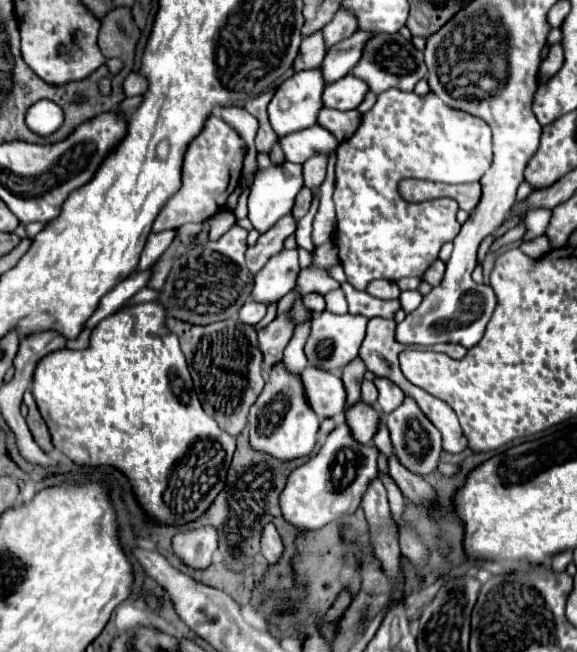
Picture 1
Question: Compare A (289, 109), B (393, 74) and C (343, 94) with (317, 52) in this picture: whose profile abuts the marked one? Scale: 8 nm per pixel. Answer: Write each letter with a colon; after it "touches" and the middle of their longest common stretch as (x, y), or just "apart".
A: touches (306, 69)
B: apart
C: apart

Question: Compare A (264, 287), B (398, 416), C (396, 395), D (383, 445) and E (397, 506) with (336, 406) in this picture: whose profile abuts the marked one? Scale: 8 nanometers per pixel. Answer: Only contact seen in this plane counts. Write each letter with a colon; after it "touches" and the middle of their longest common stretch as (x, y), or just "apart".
A: apart
B: apart
C: apart
D: apart
E: apart

